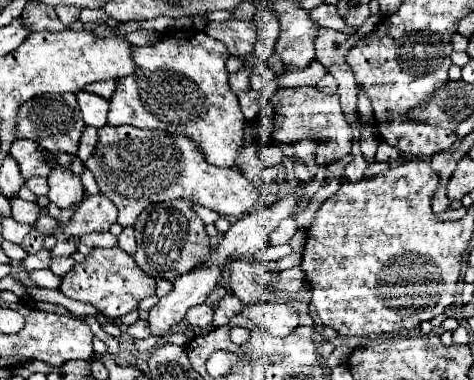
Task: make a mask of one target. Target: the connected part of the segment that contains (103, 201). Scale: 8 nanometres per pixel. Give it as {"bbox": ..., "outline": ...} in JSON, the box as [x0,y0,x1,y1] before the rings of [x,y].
{"bbox":[54,195,116,235],"outline":[[[88,195],[80,207],[76,209],[70,225],[54,229],[54,233],[62,231],[68,235],[84,235],[84,233],[106,233],[116,223],[116,205],[100,195]]]}

